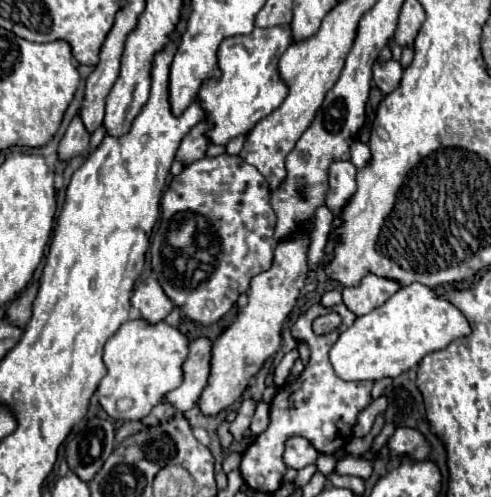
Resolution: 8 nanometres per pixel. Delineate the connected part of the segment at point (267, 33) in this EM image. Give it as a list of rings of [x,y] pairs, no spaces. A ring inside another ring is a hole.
[[[254,29],[250,35],[228,37],[220,43],[218,65],[222,69],[222,77],[216,81],[204,81],[198,93],[198,103],[206,113],[204,121],[212,125],[206,131],[206,139],[212,145],[226,145],[234,137],[250,133],[260,119],[268,117],[276,107],[280,107],[288,95],[288,87],[278,77],[276,67],[290,43],[290,29]]]

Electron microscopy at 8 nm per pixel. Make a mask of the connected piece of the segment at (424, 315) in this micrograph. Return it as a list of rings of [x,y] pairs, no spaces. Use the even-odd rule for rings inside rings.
[[[412,283],[408,287],[400,287],[382,307],[370,311],[368,315],[358,317],[344,333],[340,333],[338,341],[330,349],[330,363],[336,375],[344,381],[376,381],[384,377],[398,377],[400,373],[416,367],[424,355],[440,351],[452,343],[452,339],[464,337],[470,333],[470,325],[466,317],[448,301],[440,299],[438,293],[426,285]]]

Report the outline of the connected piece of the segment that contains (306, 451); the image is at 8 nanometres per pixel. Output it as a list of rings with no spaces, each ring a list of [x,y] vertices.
[[[288,437],[286,449],[284,449],[284,463],[294,469],[302,469],[304,465],[314,463],[318,457],[318,451],[306,441],[304,437]]]

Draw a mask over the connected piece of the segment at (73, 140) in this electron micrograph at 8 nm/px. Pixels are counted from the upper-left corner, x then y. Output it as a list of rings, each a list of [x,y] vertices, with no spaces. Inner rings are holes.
[[[78,117],[72,119],[70,127],[66,129],[66,135],[64,139],[60,141],[60,147],[58,147],[58,159],[74,159],[78,155],[88,155],[88,141],[90,141],[90,135],[88,131],[84,129],[82,121]]]

